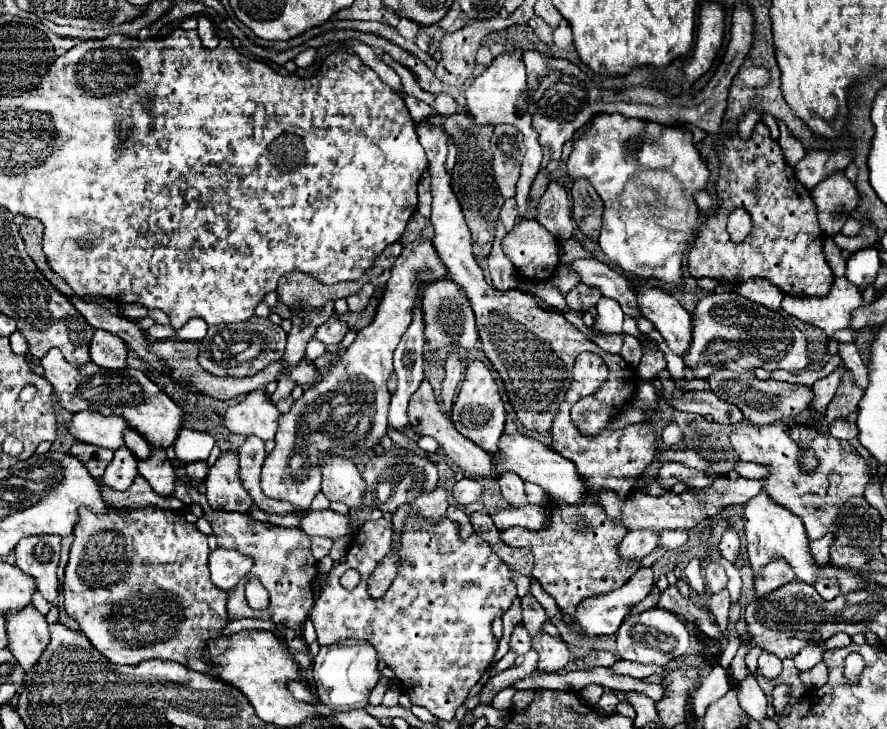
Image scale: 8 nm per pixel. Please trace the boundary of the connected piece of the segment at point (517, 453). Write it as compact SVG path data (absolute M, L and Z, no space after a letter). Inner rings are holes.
M517 430L515 434L503 432L499 448L501 448L501 452L497 452L497 456L491 456L491 460L497 464L497 474L511 470L511 472L519 474L525 482L539 484L551 498L565 500L567 504L577 504L581 500L581 496L585 494L587 486L583 484L583 478L577 474L577 468L573 466L573 462L565 460L557 452L549 450L539 440L529 438L525 432L521 432L521 430Z

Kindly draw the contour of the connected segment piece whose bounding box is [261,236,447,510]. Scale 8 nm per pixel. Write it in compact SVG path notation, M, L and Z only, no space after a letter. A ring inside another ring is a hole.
M419 236L403 248L391 268L391 276L371 324L357 334L355 342L329 366L329 372L325 372L317 384L305 388L291 410L279 416L275 434L277 446L267 456L261 474L261 490L267 498L287 500L307 510L321 488L319 452L341 454L355 460L359 454L367 454L371 446L379 444L379 438L385 436L387 430L387 408L391 400L387 380L393 374L393 352L411 324L423 284L445 276L447 268L437 256L431 240ZM375 384L381 384L381 388Z

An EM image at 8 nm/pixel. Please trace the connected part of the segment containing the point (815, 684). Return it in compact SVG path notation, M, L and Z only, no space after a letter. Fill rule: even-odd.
M823 660L813 668L813 670L807 670L807 672L801 672L799 674L803 684L813 690L813 688L821 688L825 682L827 682L827 666L823 664Z

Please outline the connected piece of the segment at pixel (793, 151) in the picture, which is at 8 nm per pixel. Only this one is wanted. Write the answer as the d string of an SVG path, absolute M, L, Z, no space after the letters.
M777 120L777 124L779 124L779 132L781 132L779 144L781 144L783 152L785 152L785 160L787 160L791 166L795 166L795 162L801 160L801 156L805 154L805 148L803 148L803 144L801 144L797 138L793 138L791 130L785 126L783 120Z

